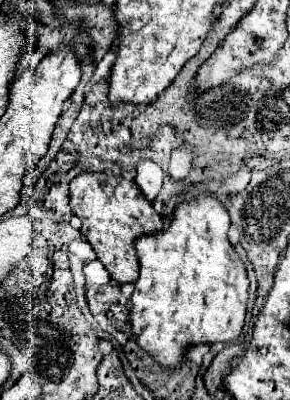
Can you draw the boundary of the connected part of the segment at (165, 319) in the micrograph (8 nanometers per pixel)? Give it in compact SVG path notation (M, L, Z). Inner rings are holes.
M206 194L194 202L180 204L174 212L170 228L158 234L158 238L146 236L136 242L140 278L136 280L136 288L130 298L132 338L162 368L176 370L190 346L232 342L242 332L248 302L248 278L242 260L228 242L228 228L230 216L226 208L216 198Z

